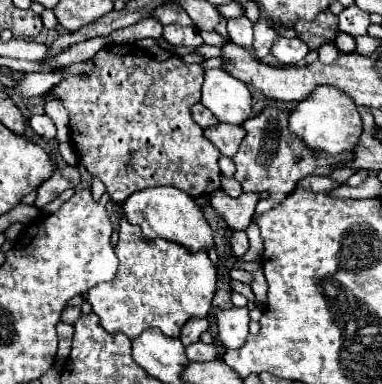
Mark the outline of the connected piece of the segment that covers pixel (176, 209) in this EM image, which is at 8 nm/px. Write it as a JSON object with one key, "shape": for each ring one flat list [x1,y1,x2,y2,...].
{"shape":[[161,186,161,188,137,190,123,202,123,210,125,210,129,222,141,226,143,236,147,240,165,238,165,240,185,246,189,252,199,252,199,250,209,252,211,248,215,248,213,230,207,224,201,208,195,204,195,200,187,192,183,192,179,188]]}

